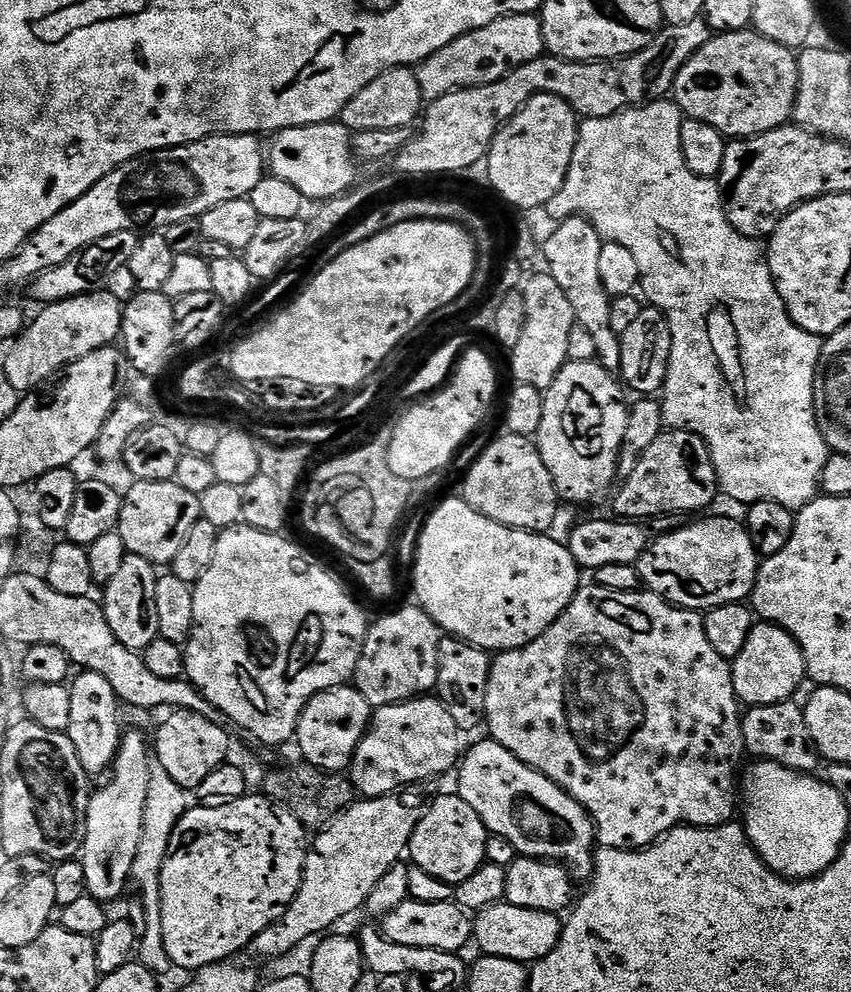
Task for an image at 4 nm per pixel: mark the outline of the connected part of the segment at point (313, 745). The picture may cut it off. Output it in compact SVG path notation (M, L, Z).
M355 686L330 688L312 696L300 715L294 737L294 744L300 747L300 752L304 755L303 763L325 773L343 773L343 768L355 761L358 746L372 722L373 711Z

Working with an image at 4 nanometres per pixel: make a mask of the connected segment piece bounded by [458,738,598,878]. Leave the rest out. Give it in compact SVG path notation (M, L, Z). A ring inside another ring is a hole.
M483 738L472 749L463 753L458 764L460 772L460 788L458 795L474 806L474 814L482 818L482 822L488 827L489 833L493 836L506 838L511 842L520 856L532 856L536 860L555 860L563 864L573 877L591 877L594 871L594 849L597 847L596 825L592 823L592 817L575 798L562 786L550 782L546 774L526 766L506 746L502 746L496 740Z

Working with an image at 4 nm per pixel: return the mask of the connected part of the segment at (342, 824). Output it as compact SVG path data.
M401 790L388 796L357 799L324 828L315 837L317 840L311 841L294 902L278 922L252 939L250 952L260 960L288 956L299 944L306 943L308 936L319 937L335 929L332 927L339 920L363 909L374 886L378 886L378 878L401 863L410 838L424 816L424 808L416 808L416 796L412 792L415 791Z

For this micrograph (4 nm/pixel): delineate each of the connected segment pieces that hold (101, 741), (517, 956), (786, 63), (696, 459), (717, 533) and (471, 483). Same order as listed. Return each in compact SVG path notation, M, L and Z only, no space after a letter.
M80 670L71 677L70 726L66 734L70 742L74 742L78 762L82 762L82 770L86 770L89 778L100 775L103 777L111 769L117 754L120 753L122 743L120 711L122 705L114 694L114 686L110 686L110 682L102 678L102 674Z
M501 902L475 913L474 944L481 948L479 951L483 955L510 958L528 966L558 946L561 927L561 917L555 912L526 910L522 906Z
M755 30L721 32L702 46L676 75L674 103L687 119L706 122L726 138L760 136L792 120L798 90L795 51Z
M675 430L661 432L656 441L636 461L634 471L623 477L619 488L615 493L615 515L637 522L651 521L651 516L668 518L673 515L671 512L700 514L708 510L703 508L710 507L716 496L718 497L716 467L710 458L706 442L693 432Z
M707 516L693 519L696 521L685 528L676 526L670 532L657 535L642 554L640 561L635 564L640 583L647 591L658 594L663 600L678 608L701 614L710 608L745 603L752 595L756 585L756 571L762 563L747 527L741 521L739 524L728 516Z
M503 435L473 462L472 469L464 480L462 498L474 510L478 510L486 518L502 526L517 528L523 532L547 533L548 527L556 520L556 504L558 505L554 478L550 478L550 470L546 470L546 462L542 462L542 454L529 437Z

